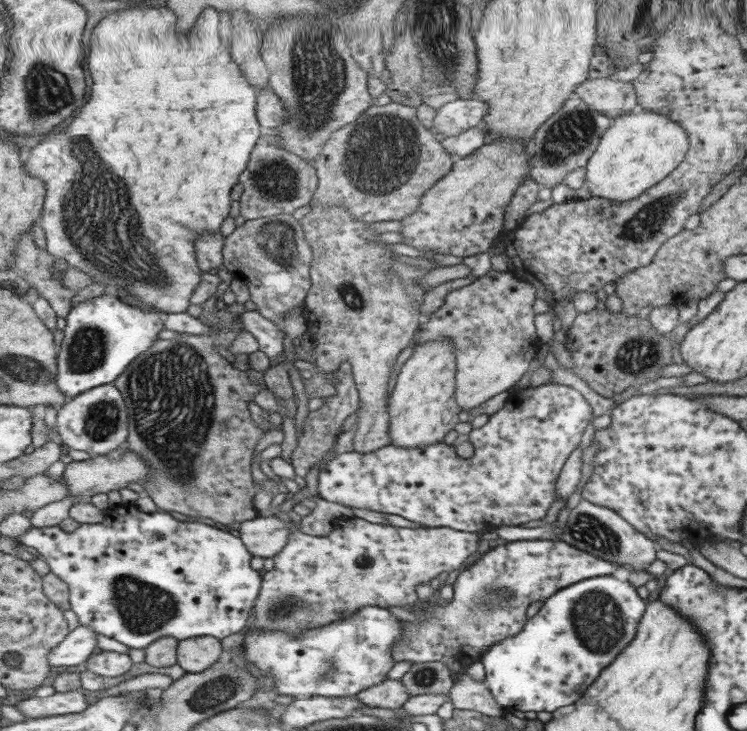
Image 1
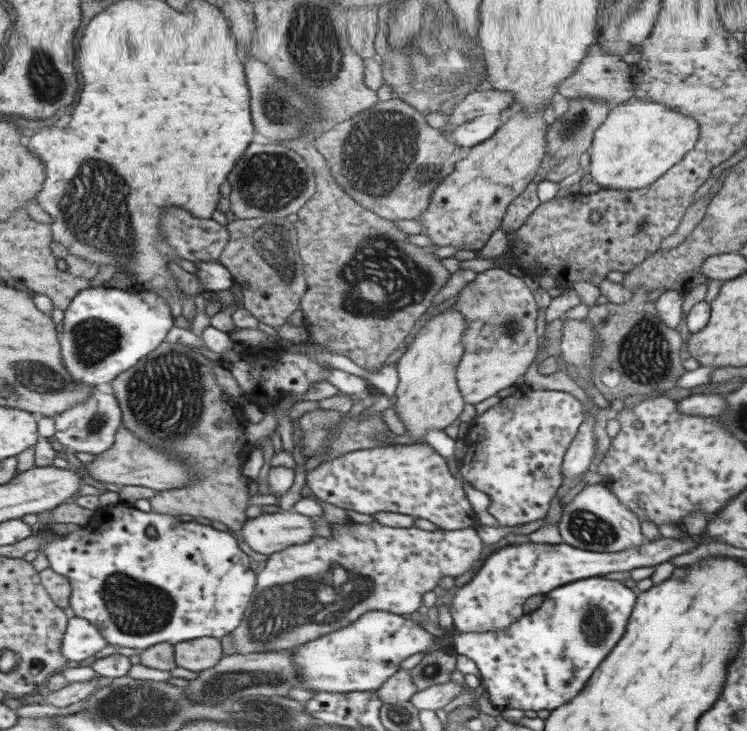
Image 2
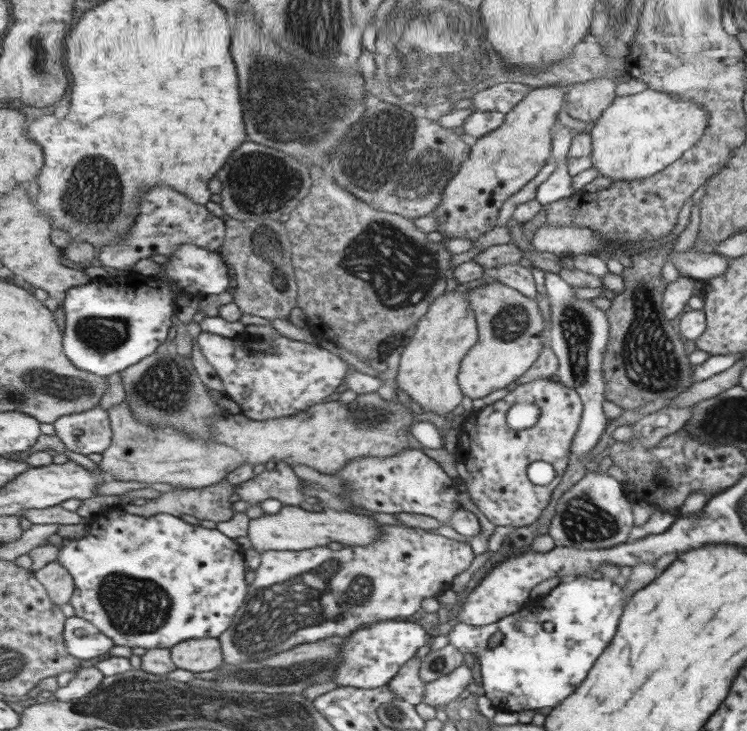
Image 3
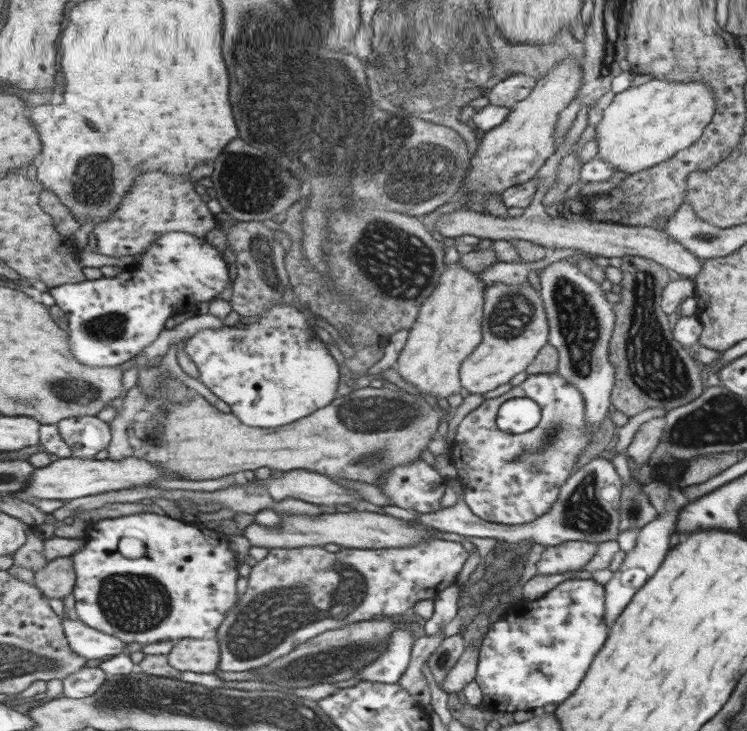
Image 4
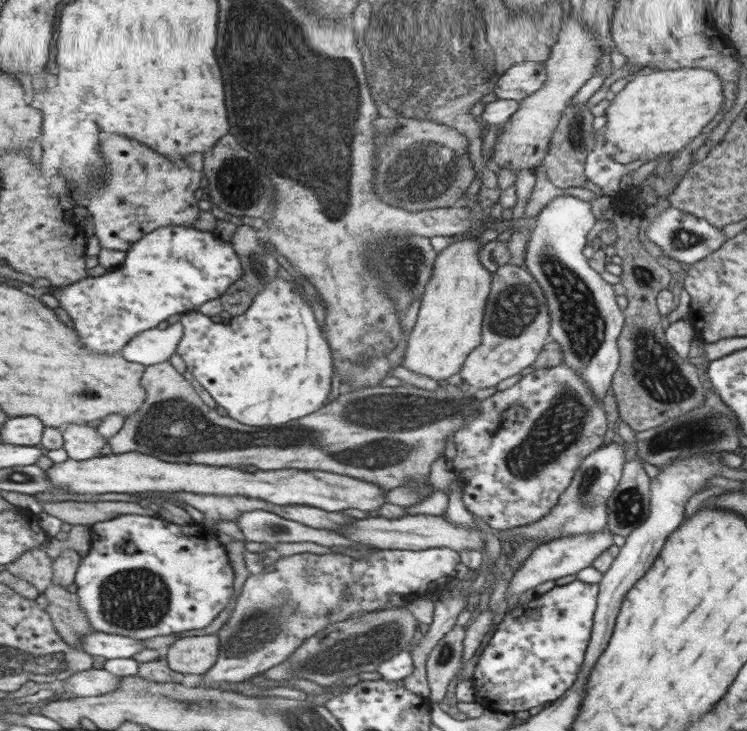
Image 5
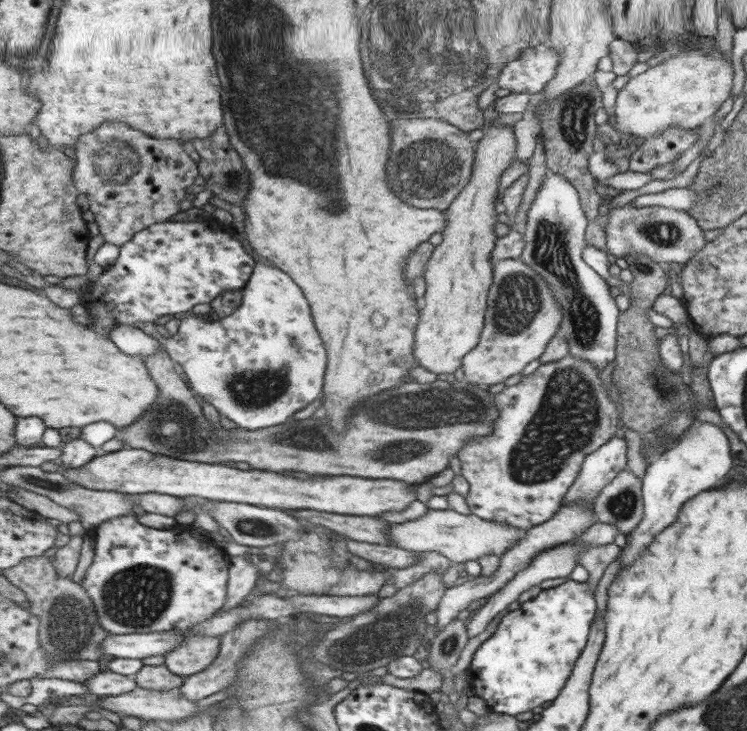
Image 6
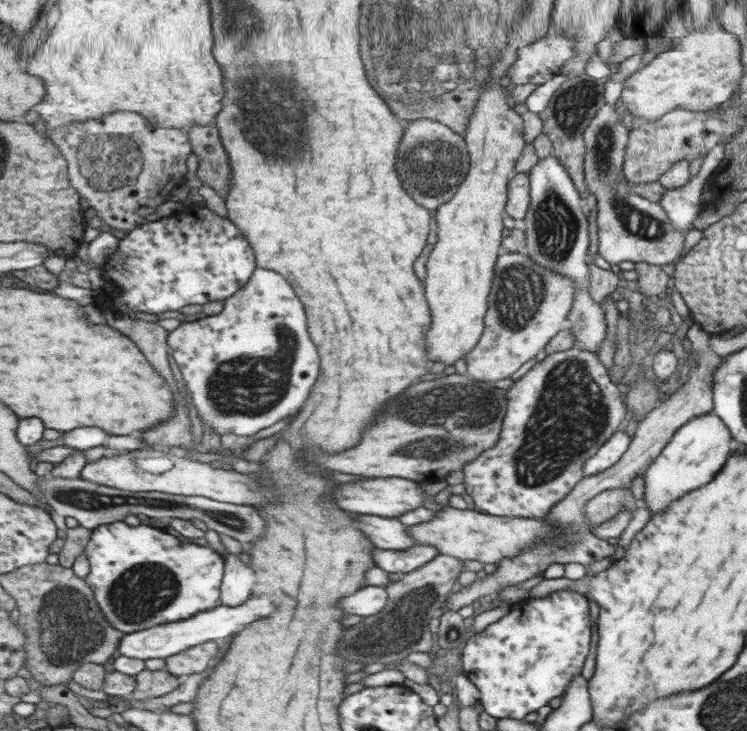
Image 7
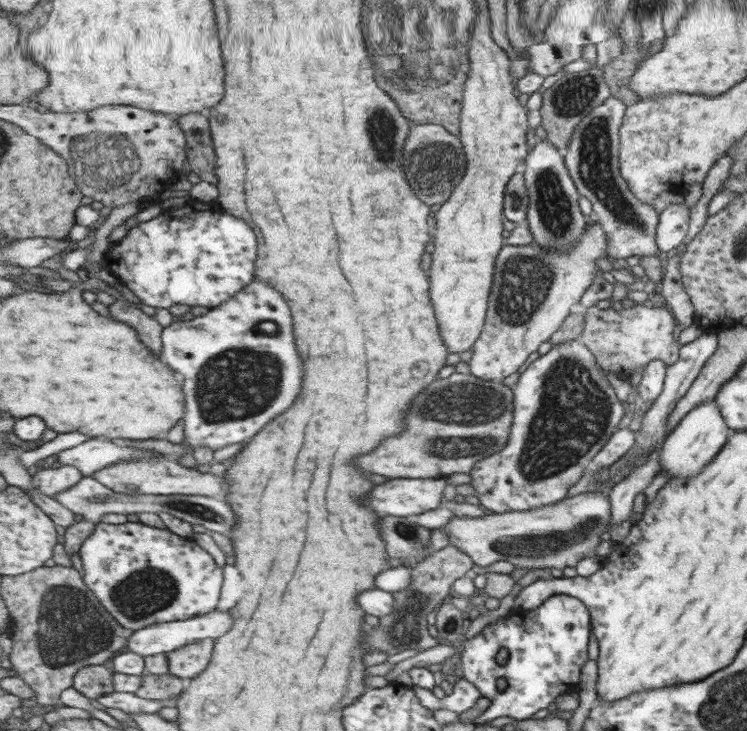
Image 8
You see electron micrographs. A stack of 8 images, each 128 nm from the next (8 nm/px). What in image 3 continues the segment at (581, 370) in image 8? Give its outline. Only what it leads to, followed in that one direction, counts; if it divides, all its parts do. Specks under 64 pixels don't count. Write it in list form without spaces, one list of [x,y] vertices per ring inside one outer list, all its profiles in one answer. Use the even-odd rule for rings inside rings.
[[[553,378],[536,379],[524,384],[518,384],[516,389],[510,391],[504,398],[498,400],[486,407],[474,412],[468,419],[466,419],[461,428],[460,448],[464,448],[464,452],[468,454],[466,460],[460,460],[458,466],[468,466],[460,468],[460,474],[466,474],[466,480],[463,482],[466,485],[466,490],[470,495],[470,499],[478,510],[496,526],[528,526],[532,522],[536,522],[542,514],[542,510],[550,504],[552,500],[552,492],[554,488],[560,484],[562,474],[568,468],[568,456],[570,456],[570,446],[573,446],[573,439],[576,438],[577,431],[580,430],[581,419],[584,418],[582,414],[582,402],[580,402],[581,395],[573,388],[563,385],[560,381],[553,381]],[[528,402],[536,404],[540,407],[540,416],[538,422],[530,428],[524,430],[514,430],[506,424],[506,411],[514,405],[514,403]],[[536,460],[548,462],[554,466],[556,476],[550,483],[542,486],[532,484],[528,480],[526,467]]]

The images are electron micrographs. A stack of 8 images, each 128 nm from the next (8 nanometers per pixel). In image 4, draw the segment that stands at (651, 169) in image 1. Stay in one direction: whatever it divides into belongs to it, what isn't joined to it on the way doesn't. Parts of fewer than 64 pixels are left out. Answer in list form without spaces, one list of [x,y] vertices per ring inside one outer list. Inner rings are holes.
[[[654,78],[642,85],[634,85],[616,93],[612,103],[604,108],[601,121],[595,126],[598,155],[612,164],[614,170],[634,174],[672,159],[678,151],[688,150],[694,144],[704,128],[708,128],[717,112],[717,97],[713,89],[704,81],[667,81]]]

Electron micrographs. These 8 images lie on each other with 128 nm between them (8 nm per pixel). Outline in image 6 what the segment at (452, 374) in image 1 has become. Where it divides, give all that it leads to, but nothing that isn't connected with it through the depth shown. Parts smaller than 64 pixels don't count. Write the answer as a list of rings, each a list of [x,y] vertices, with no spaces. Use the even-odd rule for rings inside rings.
[[[495,112],[491,115],[491,119],[487,119],[486,123],[483,126],[484,136],[480,141],[478,141],[478,160],[474,163],[474,176],[470,178],[469,184],[465,187],[465,190],[462,191],[462,194],[458,195],[454,199],[454,203],[450,204],[450,208],[447,208],[445,212],[445,224],[448,227],[445,228],[445,231],[442,232],[444,239],[436,251],[433,253],[432,258],[428,262],[428,270],[426,272],[426,292],[424,292],[424,306],[421,309],[421,322],[418,324],[418,366],[423,366],[426,370],[438,374],[452,374],[456,369],[462,367],[462,362],[465,355],[468,355],[468,352],[471,352],[475,346],[479,343],[480,335],[484,328],[484,322],[486,322],[486,310],[488,310],[488,294],[490,288],[493,288],[494,285],[494,265],[495,260],[495,249],[498,247],[498,215],[502,213],[503,208],[502,204],[499,205],[498,200],[502,200],[502,176],[506,176],[506,172],[510,172],[510,164],[514,164],[514,160],[518,160],[517,148],[518,148],[518,139],[517,132],[515,128],[511,125],[504,125],[496,123],[495,119],[499,114]]]

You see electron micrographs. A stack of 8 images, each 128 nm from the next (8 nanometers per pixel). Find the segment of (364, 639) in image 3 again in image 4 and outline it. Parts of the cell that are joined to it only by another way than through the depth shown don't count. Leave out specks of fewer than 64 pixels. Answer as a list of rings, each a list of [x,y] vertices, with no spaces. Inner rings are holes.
[[[402,622],[388,636],[388,648],[370,664],[354,674],[360,681],[381,682],[386,684],[398,683],[401,676],[409,668],[410,648],[413,648],[412,628]]]

